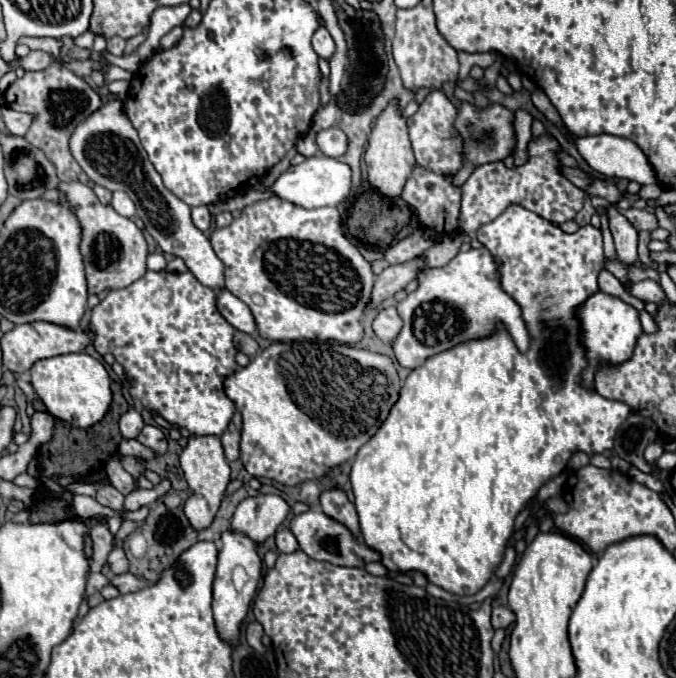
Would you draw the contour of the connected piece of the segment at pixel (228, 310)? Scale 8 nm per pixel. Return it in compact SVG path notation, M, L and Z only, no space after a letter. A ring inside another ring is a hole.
M227 288L217 290L217 310L233 328L247 334L255 332L255 320L249 306L235 298Z

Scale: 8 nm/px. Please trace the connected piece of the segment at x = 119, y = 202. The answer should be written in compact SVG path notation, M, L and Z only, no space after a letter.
M113 192L113 202L111 202L111 206L113 206L115 212L119 212L121 216L127 216L127 218L135 216L135 204L133 204L133 200L131 200L125 192Z

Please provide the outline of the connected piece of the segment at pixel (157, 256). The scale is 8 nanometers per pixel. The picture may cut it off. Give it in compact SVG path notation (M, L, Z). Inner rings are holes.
M154 252L148 255L147 268L153 272L164 270L167 266L166 259L161 252Z

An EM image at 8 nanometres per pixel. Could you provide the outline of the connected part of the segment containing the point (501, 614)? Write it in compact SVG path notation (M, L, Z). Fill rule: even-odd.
M495 606L491 620L495 628L507 628L515 620L515 614L507 606Z

